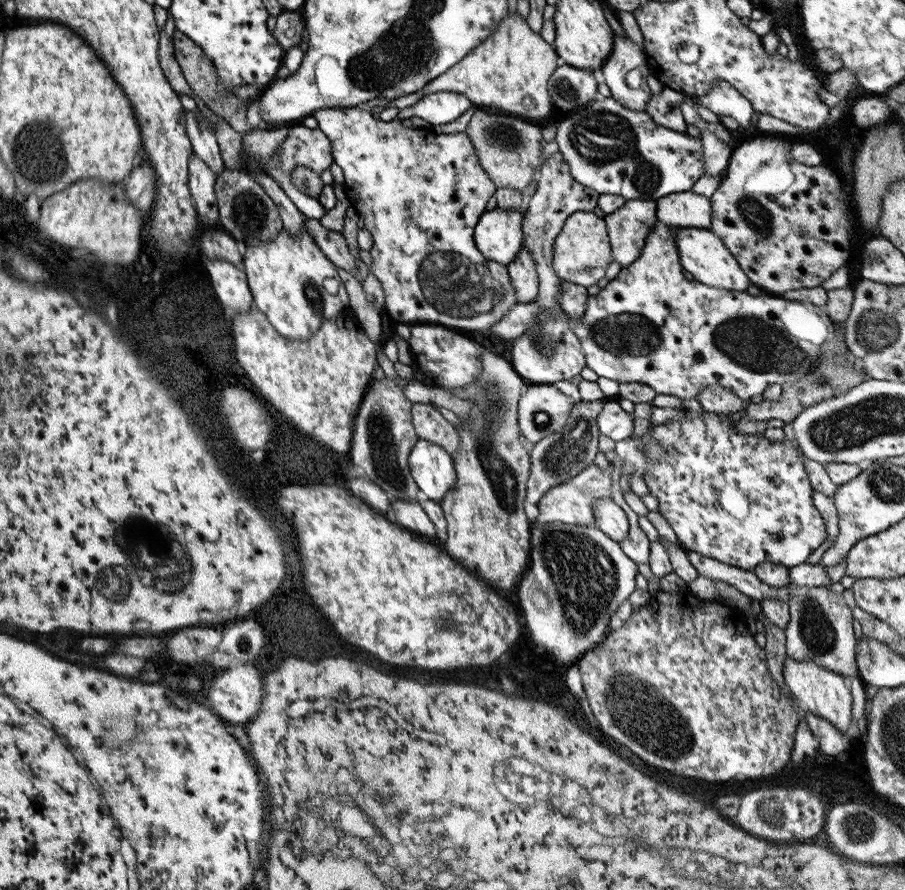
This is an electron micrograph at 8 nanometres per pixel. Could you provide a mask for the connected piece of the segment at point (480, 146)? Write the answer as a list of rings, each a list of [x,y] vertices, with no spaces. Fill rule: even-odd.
[[[476,108],[465,134],[476,149],[480,166],[497,188],[513,188],[522,193],[527,190],[544,148],[540,126],[523,118],[510,118],[510,114],[497,116]]]

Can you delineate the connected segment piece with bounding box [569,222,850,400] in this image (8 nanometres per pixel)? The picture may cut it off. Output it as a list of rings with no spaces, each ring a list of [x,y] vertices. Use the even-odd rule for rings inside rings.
[[[657,222],[652,232],[647,236],[647,240],[642,250],[642,256],[636,259],[634,263],[630,263],[627,267],[622,267],[620,272],[611,280],[606,287],[601,288],[598,294],[590,295],[586,301],[586,310],[581,319],[569,318],[569,327],[573,334],[580,340],[582,352],[584,353],[586,364],[598,374],[599,377],[609,378],[616,382],[640,382],[646,384],[658,394],[666,394],[676,396],[681,399],[696,399],[698,394],[706,388],[706,386],[722,386],[726,390],[736,394],[742,400],[749,400],[751,397],[764,394],[764,390],[772,384],[780,384],[781,386],[794,386],[802,377],[809,375],[815,367],[817,360],[823,355],[821,352],[824,344],[828,340],[834,340],[834,347],[842,341],[842,347],[850,354],[844,338],[839,338],[833,321],[828,313],[822,307],[815,307],[810,303],[802,303],[799,301],[791,301],[780,298],[778,295],[768,295],[767,293],[760,296],[750,295],[747,291],[730,291],[724,288],[714,288],[707,284],[702,284],[696,280],[690,281],[684,277],[683,266],[680,264],[680,253],[676,247],[676,239],[674,239],[676,226]]]

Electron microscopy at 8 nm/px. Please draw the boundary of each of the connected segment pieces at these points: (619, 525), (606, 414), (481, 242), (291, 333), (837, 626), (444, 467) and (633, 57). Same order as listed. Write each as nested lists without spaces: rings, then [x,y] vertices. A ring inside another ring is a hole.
[[[608,497],[593,502],[595,526],[612,540],[623,541],[629,533],[630,524],[624,510]]]
[[[619,398],[607,399],[597,418],[599,434],[608,436],[615,442],[626,440],[631,436],[634,423],[632,415],[620,407]]]
[[[514,209],[484,211],[474,229],[478,251],[501,265],[510,264],[523,247],[522,219],[522,211]]]
[[[284,228],[272,242],[264,244],[242,243],[243,271],[246,273],[248,288],[253,302],[266,315],[268,322],[282,335],[289,339],[306,340],[319,331],[323,320],[336,318],[339,312],[348,309],[349,298],[338,276],[336,265],[320,251],[308,231],[293,235]]]
[[[792,583],[788,585],[788,589],[790,589],[790,622],[785,626],[786,653],[788,657],[794,660],[812,660],[816,664],[841,674],[843,677],[848,677],[854,672],[858,674],[853,613],[847,606],[843,596],[832,592],[830,588],[831,586],[796,586]]]
[[[418,438],[412,447],[409,456],[412,478],[430,500],[442,502],[445,494],[456,485],[456,471],[452,457],[438,444],[431,443],[429,440]]]
[[[614,33],[613,38],[615,39],[611,55],[608,55],[609,59],[603,62],[598,77],[609,86],[611,96],[625,108],[636,110],[636,112],[646,112],[649,98],[653,95],[648,83],[646,83],[646,77],[652,73],[647,57],[643,50],[634,44],[634,41],[629,37]]]

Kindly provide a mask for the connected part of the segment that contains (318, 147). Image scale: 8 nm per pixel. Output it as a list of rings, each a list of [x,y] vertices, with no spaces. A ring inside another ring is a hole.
[[[300,122],[289,125],[285,142],[278,148],[280,170],[292,178],[292,170],[306,166],[320,175],[333,164],[332,143],[319,129],[310,129]]]

